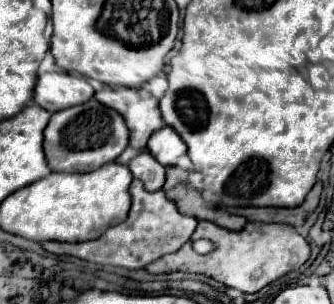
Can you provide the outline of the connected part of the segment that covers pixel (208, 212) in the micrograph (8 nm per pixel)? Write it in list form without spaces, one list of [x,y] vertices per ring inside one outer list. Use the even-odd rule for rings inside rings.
[[[177,166],[167,168],[167,182],[165,182],[163,190],[165,190],[167,198],[171,198],[179,206],[181,214],[193,216],[197,220],[215,222],[217,226],[223,226],[233,232],[239,232],[247,224],[247,220],[243,216],[233,216],[223,210],[207,206],[205,200],[201,198],[201,192],[197,192],[189,184],[189,172],[183,168],[177,168]]]

